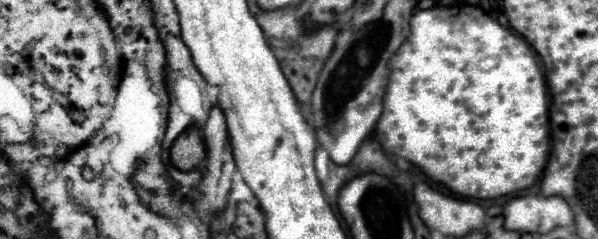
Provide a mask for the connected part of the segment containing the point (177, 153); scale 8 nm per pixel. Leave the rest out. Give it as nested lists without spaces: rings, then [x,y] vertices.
[[[196,126],[184,130],[170,148],[170,162],[182,172],[194,170],[200,166],[200,162],[204,162],[204,158],[206,148],[202,148],[202,134],[196,130]]]

